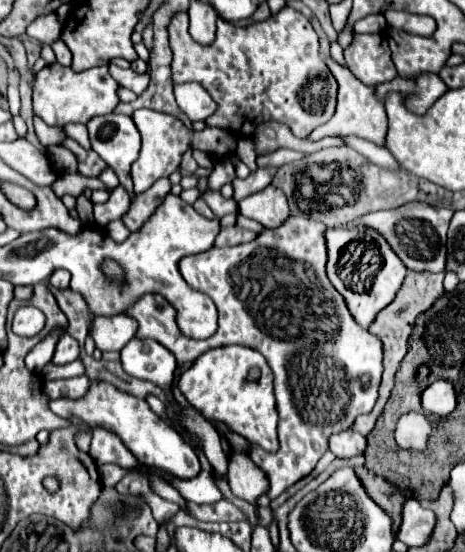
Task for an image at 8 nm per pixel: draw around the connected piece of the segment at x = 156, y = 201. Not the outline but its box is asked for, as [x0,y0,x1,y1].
[121,178,171,232]

